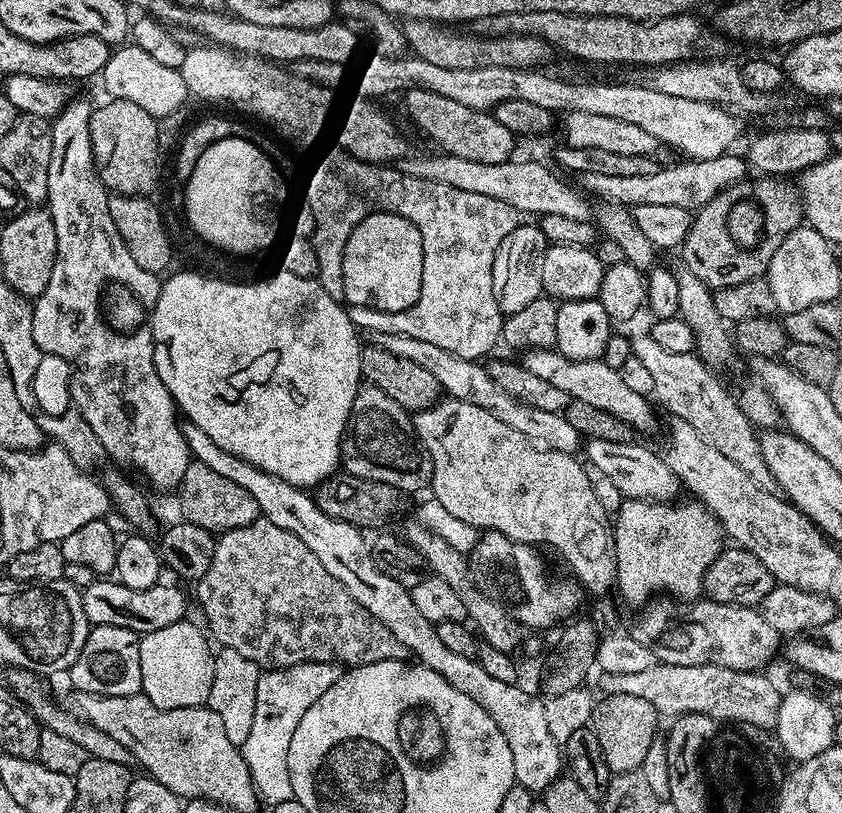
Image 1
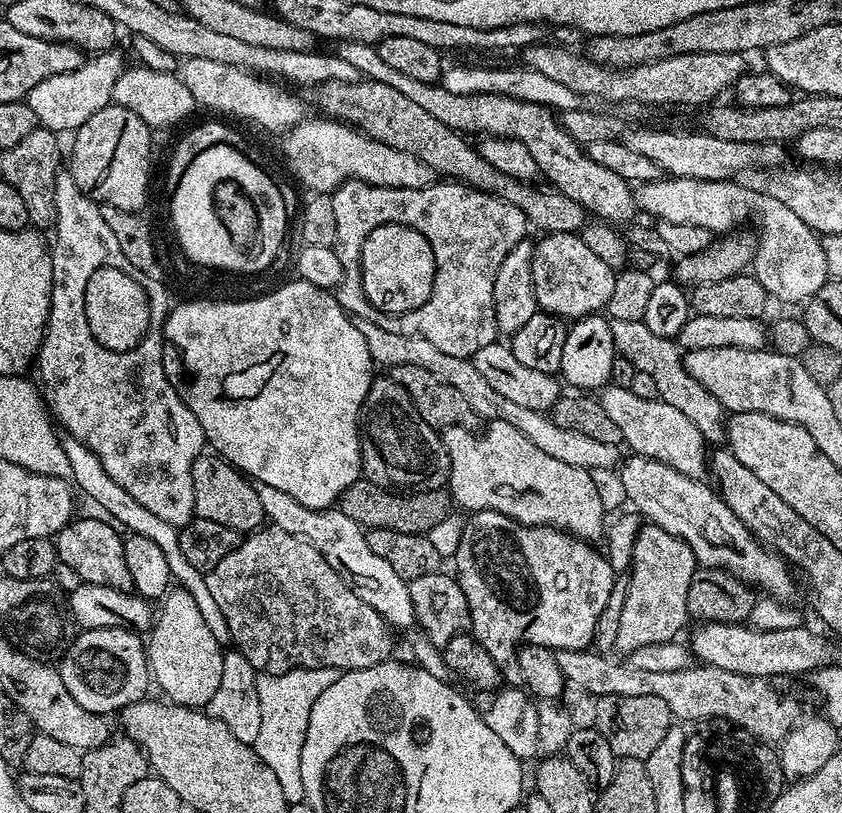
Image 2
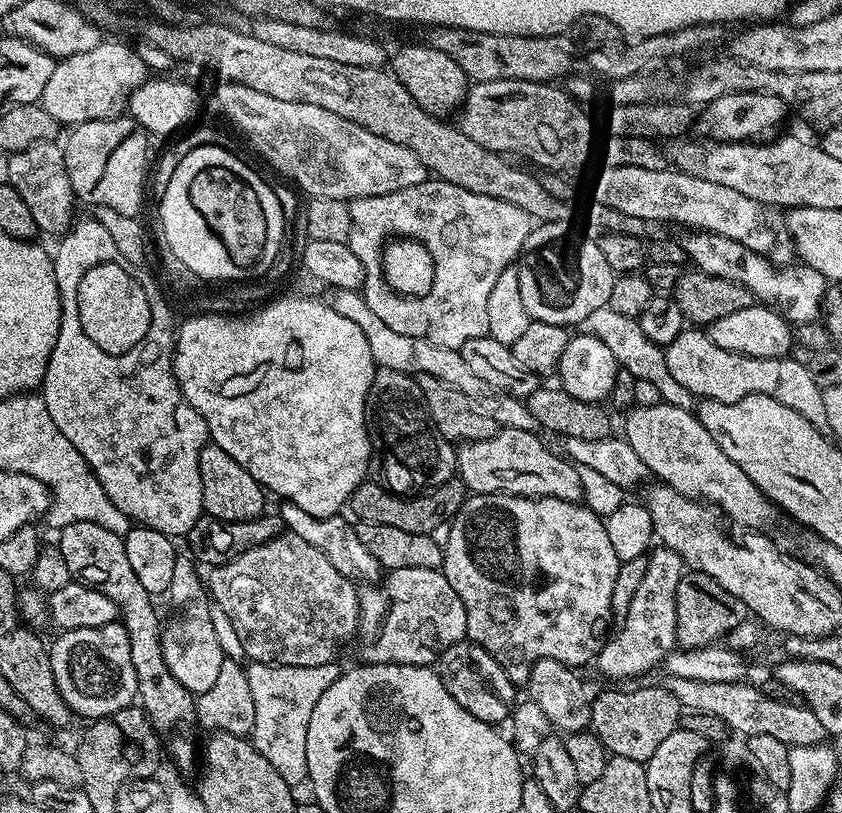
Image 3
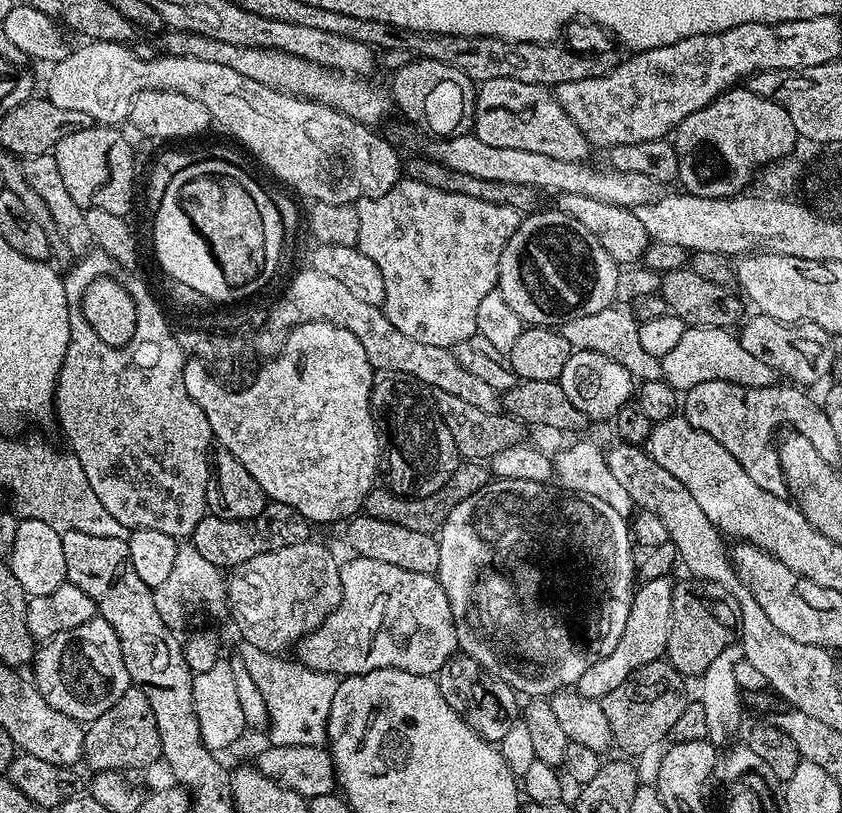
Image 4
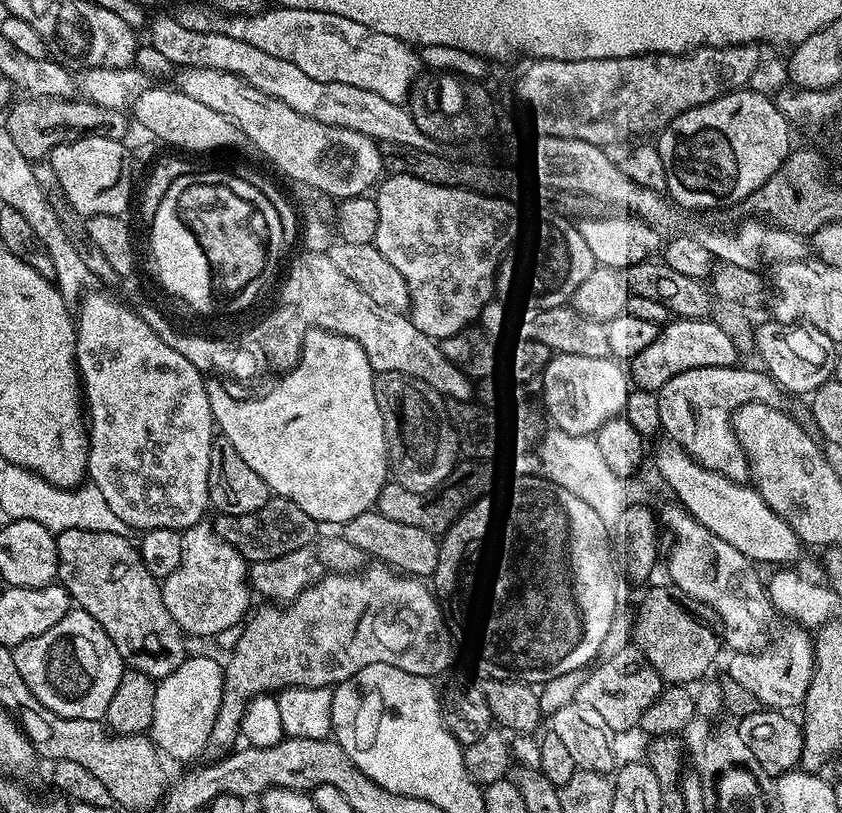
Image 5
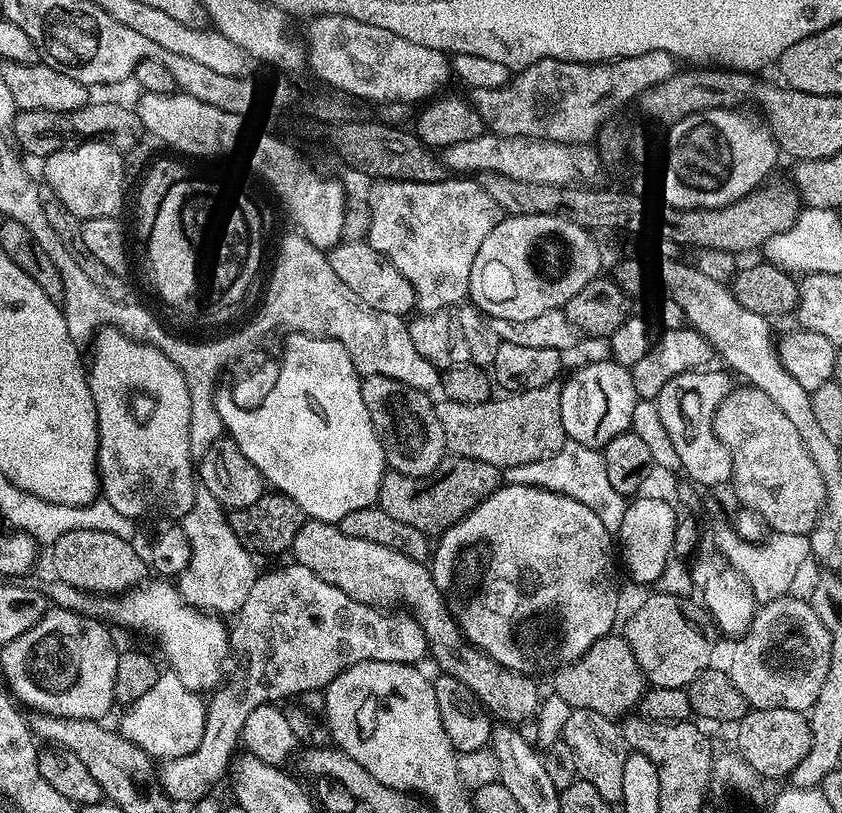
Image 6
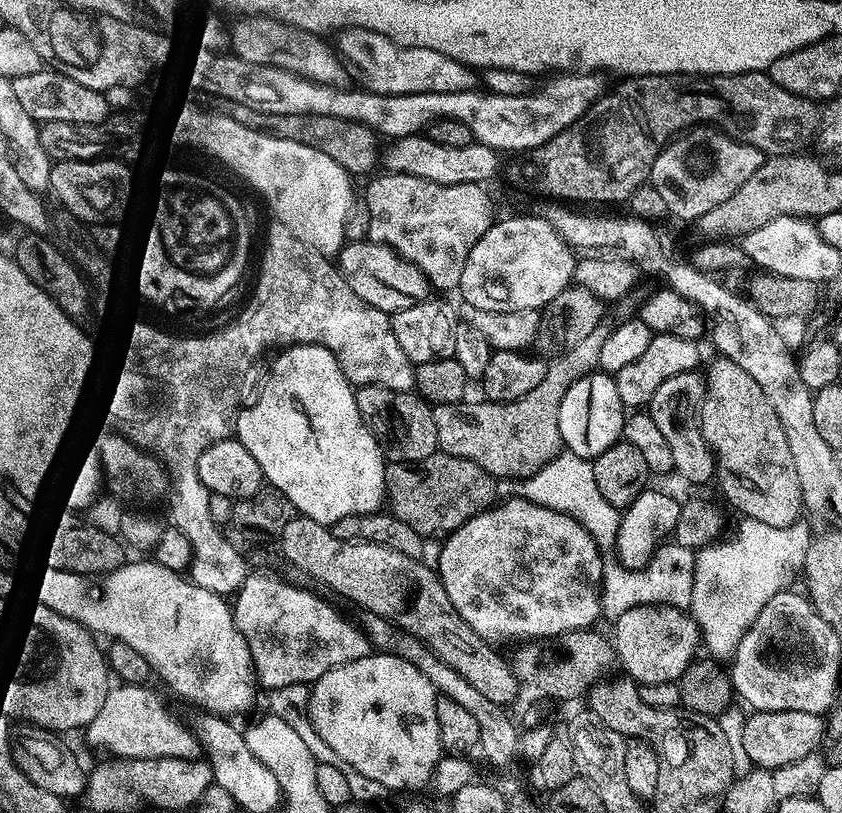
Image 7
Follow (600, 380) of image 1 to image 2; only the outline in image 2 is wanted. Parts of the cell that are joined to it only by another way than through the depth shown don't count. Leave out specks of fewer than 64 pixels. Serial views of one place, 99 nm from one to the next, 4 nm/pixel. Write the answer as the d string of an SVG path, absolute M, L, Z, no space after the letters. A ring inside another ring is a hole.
M616 382L609 383L600 394L601 396L598 396L600 407L604 409L610 422L618 426L621 441L625 445L628 443L635 455L654 458L687 476L700 478L705 475L705 433L694 422L690 422L690 418L686 418L682 410L674 410L674 406L659 398L639 397L630 387L621 387Z

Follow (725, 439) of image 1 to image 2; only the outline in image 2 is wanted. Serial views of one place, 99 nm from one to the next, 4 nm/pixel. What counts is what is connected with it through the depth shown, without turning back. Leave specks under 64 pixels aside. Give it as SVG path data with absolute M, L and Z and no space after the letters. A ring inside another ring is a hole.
M643 319L639 320L612 320L612 345L617 353L624 357L636 369L637 372L645 372L657 383L657 394L659 399L665 400L674 410L682 410L690 422L694 422L701 430L721 427L722 409L715 398L710 395L705 388L698 386L688 376L688 371L684 369L681 357L675 356L668 349L669 339L655 333L647 327Z

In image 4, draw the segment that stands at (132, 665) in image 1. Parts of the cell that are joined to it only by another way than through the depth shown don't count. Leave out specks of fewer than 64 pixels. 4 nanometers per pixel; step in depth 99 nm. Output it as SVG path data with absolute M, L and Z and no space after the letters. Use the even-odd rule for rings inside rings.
M99 618L43 641L34 652L35 668L34 683L42 698L54 710L81 722L95 722L105 716L130 687L118 634L114 634L110 622Z

